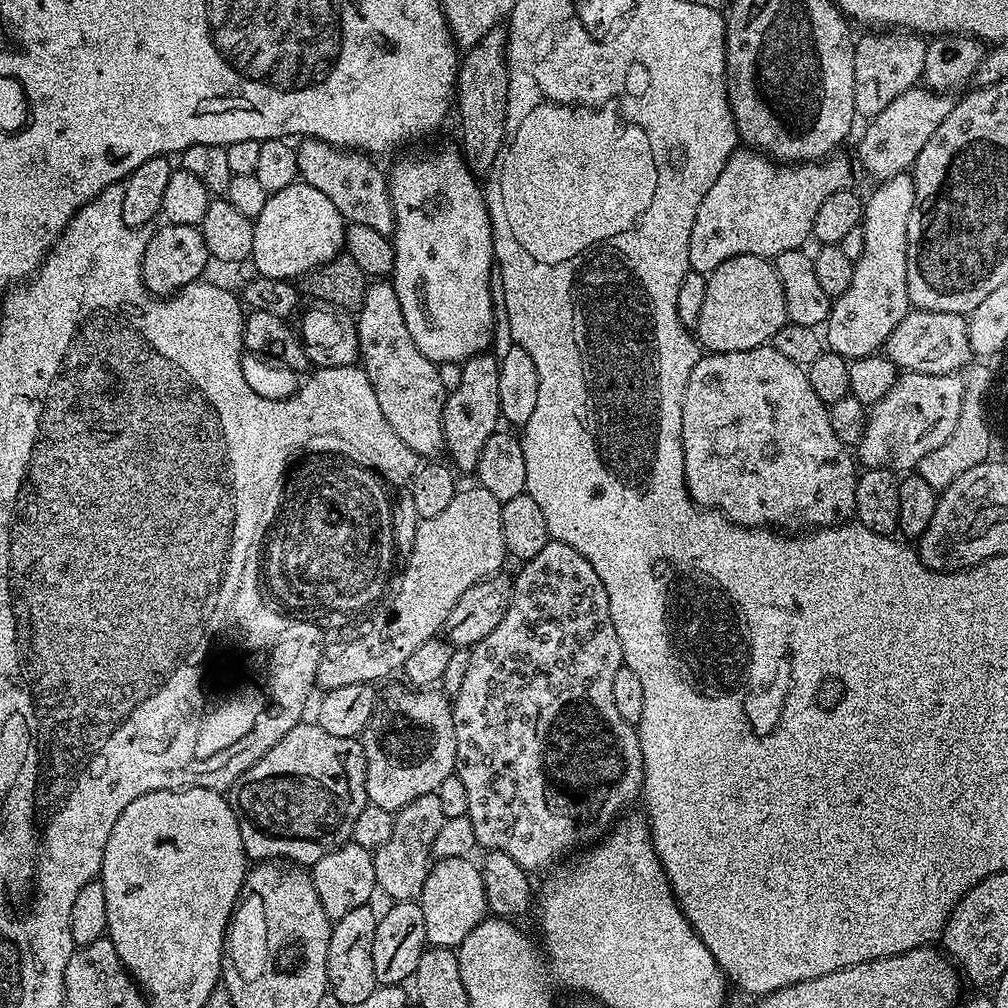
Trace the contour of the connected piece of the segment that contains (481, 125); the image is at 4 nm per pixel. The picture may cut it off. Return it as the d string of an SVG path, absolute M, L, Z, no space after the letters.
M491 28L473 48L463 53L456 74L454 112L460 115L459 151L472 175L487 177L504 146L504 131L508 117L508 29Z

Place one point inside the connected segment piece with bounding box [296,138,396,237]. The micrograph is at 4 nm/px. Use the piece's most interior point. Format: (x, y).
(350, 178)

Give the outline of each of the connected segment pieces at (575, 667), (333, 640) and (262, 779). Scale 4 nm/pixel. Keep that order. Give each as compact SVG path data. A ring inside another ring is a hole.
M549 539L548 544L542 546L538 554L534 554L534 558L523 561L521 568L524 569L515 573L512 581L510 606L502 622L498 622L498 626L494 626L494 630L490 630L482 642L471 648L470 664L463 675L461 689L452 700L456 743L454 774L462 786L466 786L467 816L474 826L477 845L490 852L510 854L510 858L514 858L514 862L518 862L518 866L522 866L525 872L535 874L539 868L551 869L571 857L581 846L591 846L608 835L613 825L621 819L620 811L641 799L644 791L644 763L639 731L627 724L614 707L614 674L618 674L618 670L624 667L624 655L622 642L618 642L618 630L614 630L614 622L608 618L610 602L606 598L606 586L602 586L602 578L594 574L594 566L590 566L590 562L586 562L578 550L554 539Z
M473 486L457 491L456 497L442 510L442 514L434 514L434 518L420 520L416 525L414 546L406 555L408 565L400 576L400 585L396 593L388 600L385 608L380 608L369 620L361 624L348 624L340 628L332 637L323 641L320 649L320 661L316 671L316 688L329 692L338 690L338 686L354 686L355 684L372 684L391 672L399 673L403 669L406 658L422 646L422 642L433 639L436 632L447 625L450 610L458 606L458 598L470 590L478 581L485 580L487 576L497 575L506 561L504 543L502 542L502 518L500 506L502 501L494 498L490 490Z
M315 722L295 724L290 730L290 734L286 734L273 748L266 750L266 754L262 754L262 758L258 758L258 762L254 762L254 766L250 766L250 770L246 770L236 779L236 783L230 789L230 803L232 809L236 812L238 830L242 834L242 846L249 861L282 860L297 866L317 864L326 854L338 850L351 841L354 822L358 822L358 814L362 814L362 810L368 805L368 795L366 794L366 754L364 753L364 748L357 737L338 738L338 734L326 734L326 730L322 730L320 725Z

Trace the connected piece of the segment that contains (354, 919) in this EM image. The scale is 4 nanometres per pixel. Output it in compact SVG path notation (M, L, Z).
M368 904L355 907L345 918L333 923L330 950L327 954L327 978L331 997L333 995L343 1007L364 1001L378 987L372 958L378 916L371 908Z

